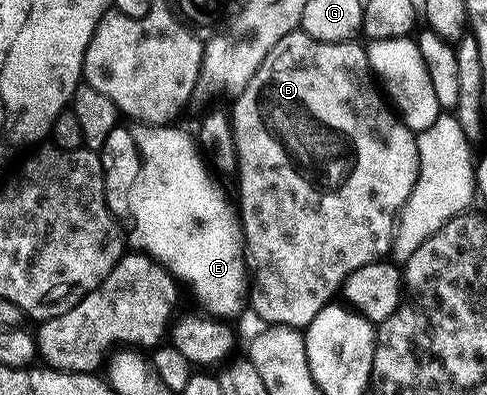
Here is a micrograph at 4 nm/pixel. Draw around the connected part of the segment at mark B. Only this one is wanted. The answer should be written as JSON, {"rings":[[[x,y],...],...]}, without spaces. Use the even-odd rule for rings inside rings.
{"rings":[[[294,31],[294,32],[291,32],[291,33],[288,33],[288,34],[287,34],[287,35],[283,35],[283,39],[279,39],[279,43],[275,43],[275,47],[271,47],[271,51],[267,51],[267,59],[263,59],[263,63],[262,63],[262,64],[261,64],[261,66],[260,66],[260,67],[259,67],[259,71],[255,71],[255,75],[254,75],[254,76],[253,76],[253,78],[252,78],[252,79],[251,79],[251,83],[247,83],[247,87],[246,87],[246,88],[245,88],[245,90],[244,90],[244,91],[242,91],[242,93],[240,93],[240,94],[239,94],[239,96],[237,96],[237,97],[236,97],[236,98],[235,98],[235,100],[234,100],[234,101],[233,101],[233,102],[232,102],[232,105],[233,105],[233,113],[232,113],[232,112],[231,112],[231,149],[234,149],[234,151],[235,151],[235,152],[237,152],[237,189],[238,189],[238,191],[239,191],[239,192],[241,192],[241,207],[240,207],[240,203],[239,203],[239,216],[240,216],[240,218],[241,218],[241,231],[242,231],[242,233],[244,233],[244,234],[245,234],[245,256],[246,256],[246,258],[247,258],[247,265],[248,265],[248,268],[249,268],[249,269],[250,269],[250,270],[251,270],[251,281],[252,281],[252,284],[253,284],[253,285],[254,285],[254,286],[255,286],[255,293],[256,293],[256,289],[257,289],[257,298],[255,298],[255,299],[254,299],[254,301],[253,301],[253,298],[252,298],[252,301],[251,301],[251,309],[252,309],[252,305],[253,305],[253,309],[254,309],[254,311],[255,311],[255,312],[257,312],[257,313],[258,313],[258,315],[259,315],[259,316],[261,316],[261,317],[262,317],[262,319],[263,319],[263,320],[265,320],[265,323],[268,323],[268,324],[269,324],[269,325],[290,325],[290,326],[291,326],[291,328],[293,328],[293,329],[301,329],[301,328],[302,328],[302,327],[308,327],[308,325],[310,325],[310,324],[311,324],[311,323],[312,323],[312,321],[313,321],[313,320],[314,320],[314,319],[315,319],[315,315],[319,315],[319,311],[320,311],[320,310],[321,310],[321,309],[323,309],[323,308],[325,308],[325,306],[326,306],[326,305],[328,305],[328,304],[330,304],[330,302],[332,302],[332,301],[333,301],[333,300],[334,300],[334,297],[335,297],[335,296],[336,296],[336,295],[337,295],[337,294],[338,294],[338,291],[339,291],[339,288],[340,288],[340,287],[341,287],[341,285],[343,285],[343,284],[344,284],[344,281],[345,281],[345,279],[346,279],[346,277],[347,277],[347,275],[349,275],[349,274],[350,274],[350,273],[351,273],[351,271],[355,271],[355,270],[356,270],[356,269],[358,269],[358,268],[359,268],[359,267],[363,267],[363,266],[364,266],[364,265],[370,265],[370,264],[371,264],[371,262],[373,262],[373,261],[380,261],[380,260],[382,260],[382,258],[384,258],[384,257],[385,257],[385,256],[386,256],[386,254],[388,254],[388,253],[389,253],[389,252],[390,252],[390,249],[391,249],[391,246],[392,246],[392,244],[393,244],[393,230],[394,230],[394,228],[395,228],[395,226],[396,226],[396,224],[397,224],[397,222],[398,222],[398,220],[399,220],[399,214],[400,214],[400,212],[401,212],[401,208],[402,208],[402,207],[403,207],[403,206],[405,206],[405,204],[406,204],[406,203],[407,203],[407,199],[408,199],[408,198],[409,198],[409,196],[410,196],[410,195],[411,195],[411,191],[412,191],[412,190],[413,190],[413,188],[414,188],[414,187],[415,187],[415,183],[416,183],[416,182],[417,182],[417,176],[418,176],[418,175],[419,175],[419,171],[420,171],[420,170],[421,170],[421,164],[420,164],[420,163],[419,163],[419,151],[418,151],[418,150],[417,150],[417,133],[416,133],[416,132],[413,132],[413,131],[412,131],[412,130],[410,130],[410,129],[409,129],[409,128],[407,128],[407,127],[406,127],[406,126],[405,126],[405,124],[404,124],[404,122],[403,122],[403,121],[402,121],[402,119],[401,119],[401,117],[400,117],[400,116],[398,116],[398,114],[397,114],[397,113],[396,113],[396,112],[394,112],[394,110],[393,110],[393,109],[392,109],[392,108],[390,108],[390,106],[389,106],[389,105],[388,105],[388,104],[385,104],[385,105],[386,105],[386,106],[385,106],[385,105],[381,105],[381,99],[382,99],[382,101],[383,101],[383,97],[382,97],[382,94],[381,94],[381,93],[380,93],[380,92],[379,92],[379,89],[378,89],[378,86],[377,86],[377,85],[376,85],[376,84],[375,84],[375,77],[374,77],[374,74],[373,74],[373,73],[372,73],[372,72],[371,72],[371,70],[370,70],[370,66],[369,66],[369,61],[368,61],[368,55],[367,55],[367,53],[366,53],[366,46],[365,46],[365,45],[364,45],[364,44],[362,44],[362,45],[357,45],[357,44],[358,44],[358,42],[357,42],[357,41],[356,41],[356,40],[351,40],[351,41],[316,41],[316,40],[315,40],[315,39],[311,39],[311,35],[307,35],[307,34],[306,34],[306,33],[303,33],[303,32],[300,32],[300,31]]]}

